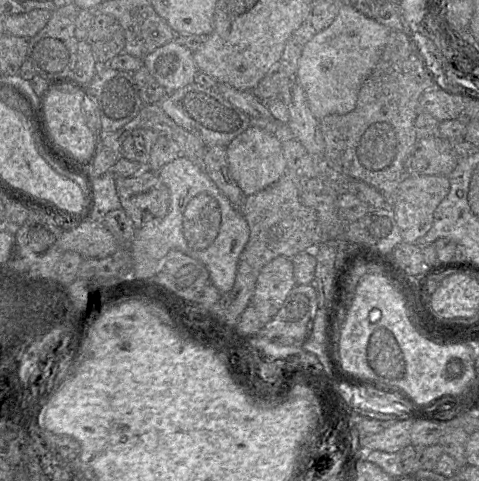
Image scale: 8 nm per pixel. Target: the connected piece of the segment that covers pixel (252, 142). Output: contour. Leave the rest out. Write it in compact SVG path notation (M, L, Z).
M251 125L230 142L226 148L226 157L230 176L245 196L266 189L287 172L281 140L271 133Z

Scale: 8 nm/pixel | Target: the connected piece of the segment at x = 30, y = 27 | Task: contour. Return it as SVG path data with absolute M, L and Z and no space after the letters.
M34 9L26 13L2 17L7 34L30 39L42 30L50 20L52 12Z

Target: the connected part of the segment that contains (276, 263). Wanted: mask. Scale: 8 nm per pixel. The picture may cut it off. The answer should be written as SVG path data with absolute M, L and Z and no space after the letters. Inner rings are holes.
M279 256L263 266L251 299L262 324L274 317L295 285L290 258Z

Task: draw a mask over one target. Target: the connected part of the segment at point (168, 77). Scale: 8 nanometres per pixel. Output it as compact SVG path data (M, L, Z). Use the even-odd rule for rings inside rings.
M174 39L157 48L143 59L150 74L168 92L190 83L198 71L193 52Z

